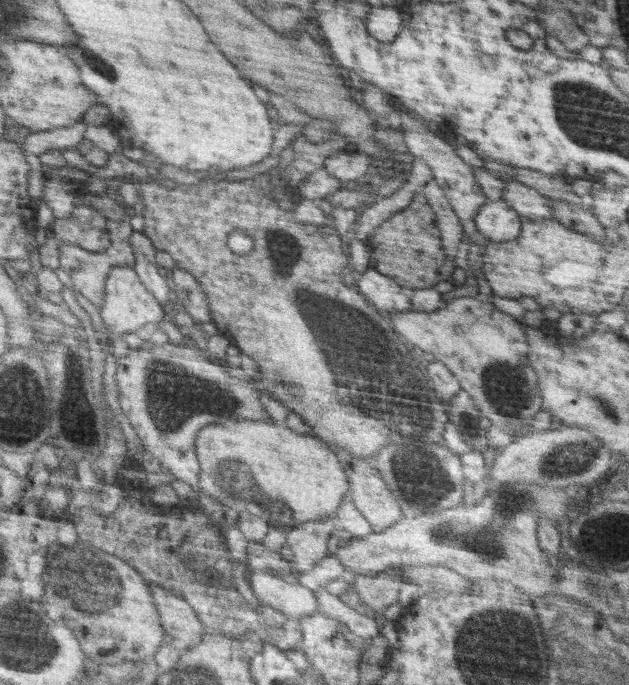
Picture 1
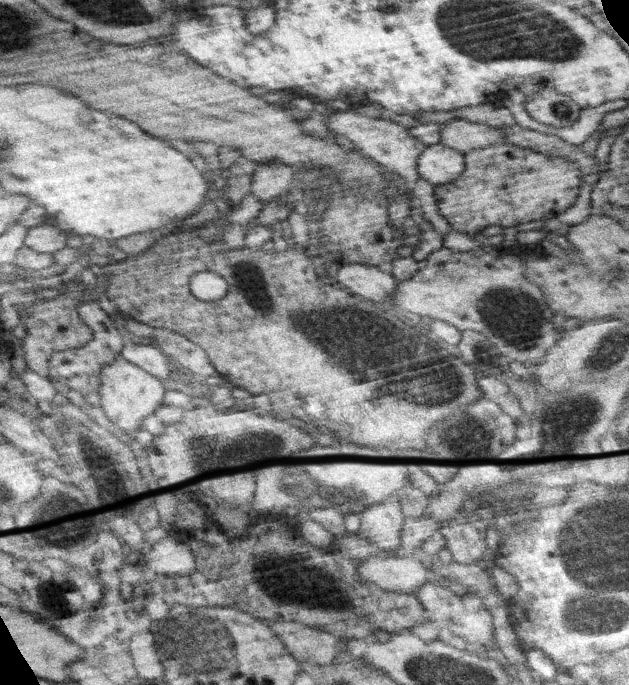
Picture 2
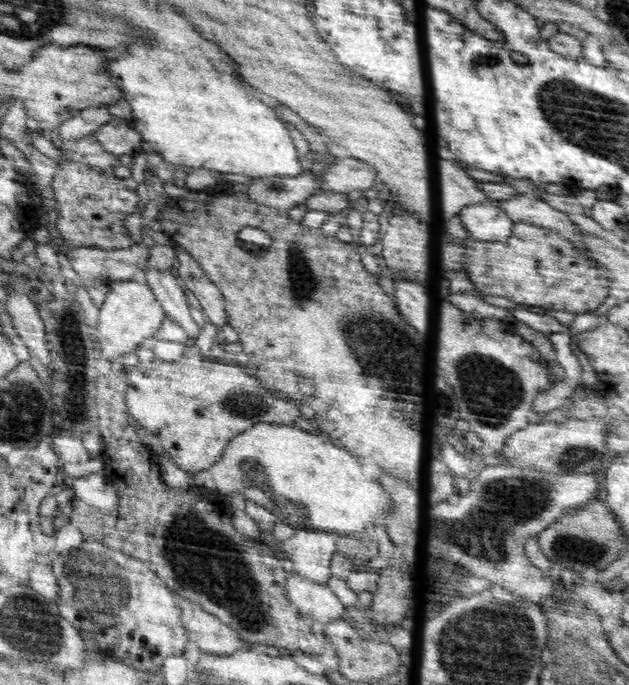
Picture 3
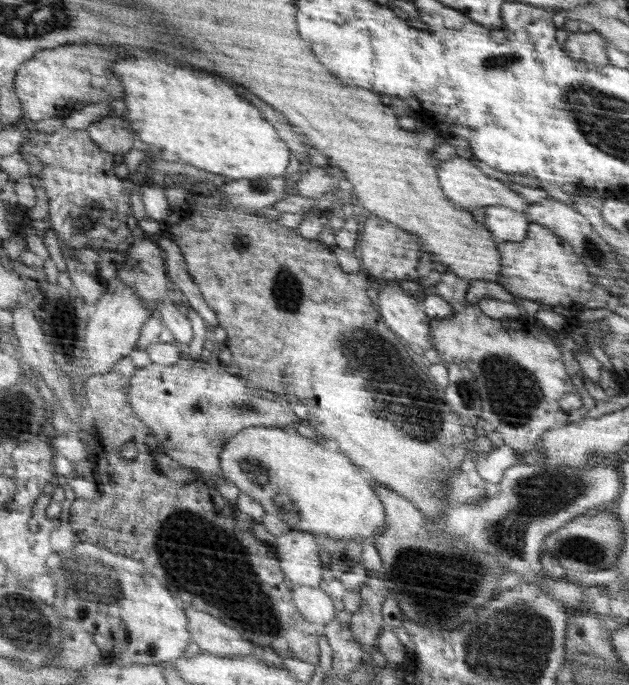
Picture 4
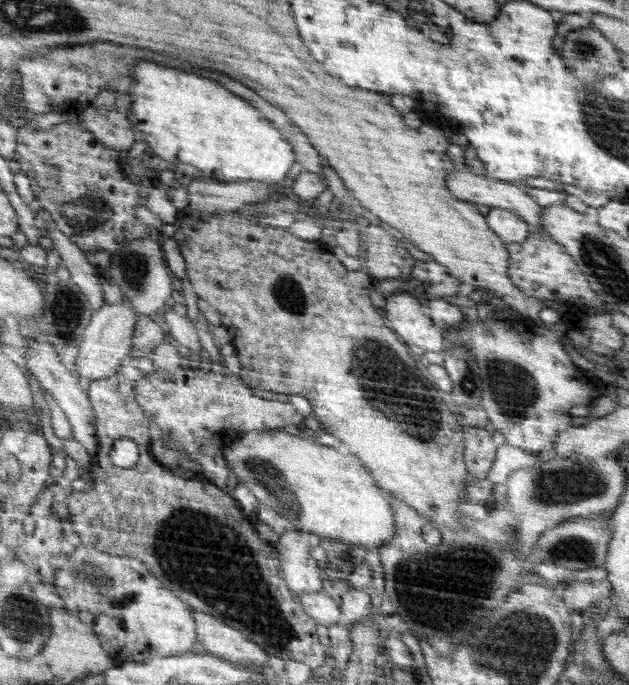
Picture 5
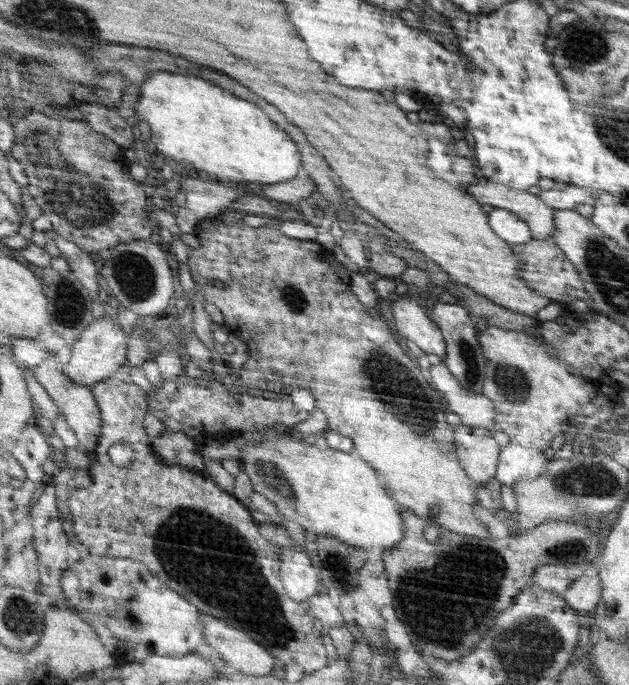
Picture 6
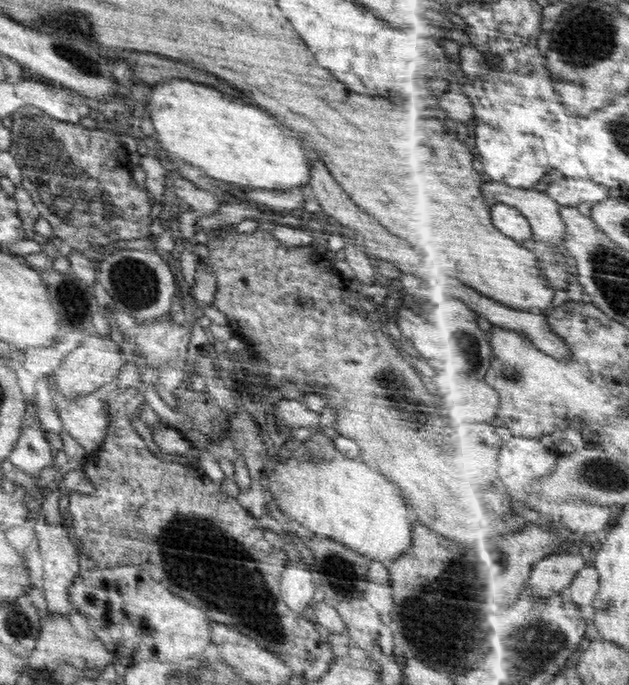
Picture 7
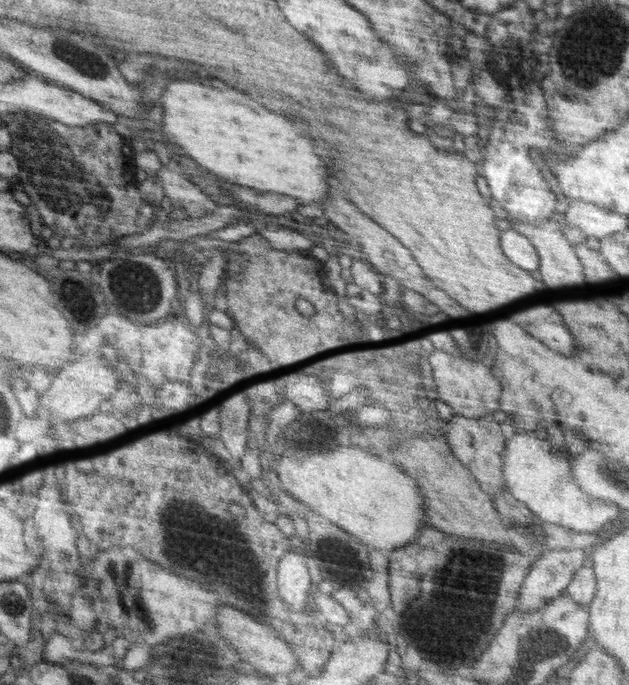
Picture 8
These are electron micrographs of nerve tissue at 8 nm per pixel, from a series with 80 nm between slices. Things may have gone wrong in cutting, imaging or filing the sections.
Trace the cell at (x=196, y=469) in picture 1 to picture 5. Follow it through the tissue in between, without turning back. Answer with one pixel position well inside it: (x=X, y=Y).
(x=204, y=413)

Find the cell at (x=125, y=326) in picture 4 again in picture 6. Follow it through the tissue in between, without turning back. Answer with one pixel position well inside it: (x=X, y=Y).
(x=99, y=355)

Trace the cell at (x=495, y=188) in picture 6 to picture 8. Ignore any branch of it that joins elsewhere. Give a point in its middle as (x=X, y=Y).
(x=561, y=269)

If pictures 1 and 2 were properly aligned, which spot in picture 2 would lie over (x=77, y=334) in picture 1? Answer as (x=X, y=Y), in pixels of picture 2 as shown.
(x=93, y=435)

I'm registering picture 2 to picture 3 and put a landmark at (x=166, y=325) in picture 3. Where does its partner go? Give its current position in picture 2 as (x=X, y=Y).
(x=165, y=396)

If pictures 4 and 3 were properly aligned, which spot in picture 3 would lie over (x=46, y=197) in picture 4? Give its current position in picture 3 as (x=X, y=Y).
(x=53, y=197)

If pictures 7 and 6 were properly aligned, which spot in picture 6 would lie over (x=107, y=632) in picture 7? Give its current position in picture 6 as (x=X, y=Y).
(x=106, y=627)

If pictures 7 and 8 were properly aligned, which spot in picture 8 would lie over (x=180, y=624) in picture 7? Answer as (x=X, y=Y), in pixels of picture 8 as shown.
(x=175, y=605)

